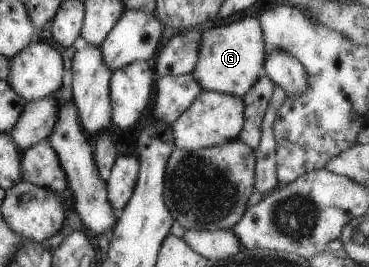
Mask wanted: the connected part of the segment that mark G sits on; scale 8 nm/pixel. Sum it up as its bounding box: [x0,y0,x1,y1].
[191,18,264,99]

